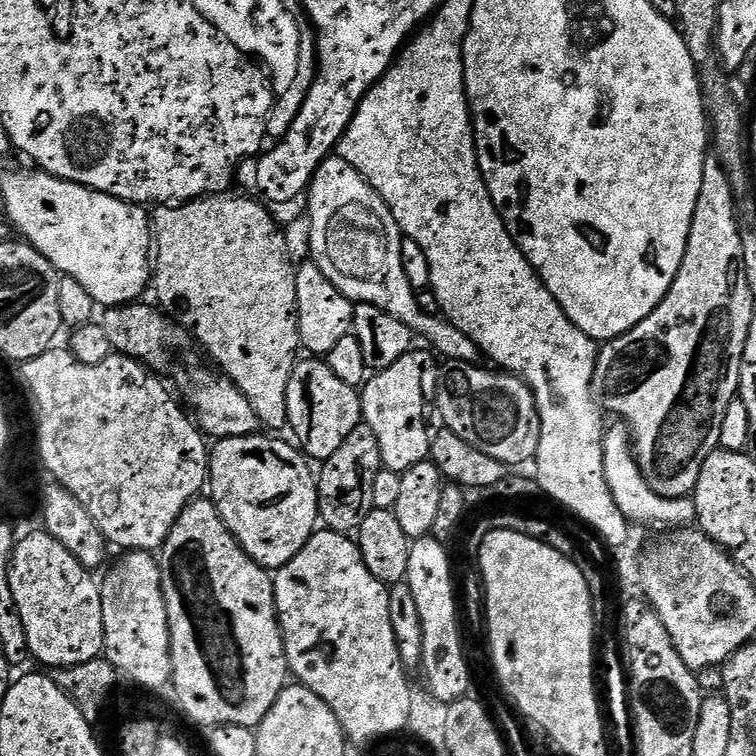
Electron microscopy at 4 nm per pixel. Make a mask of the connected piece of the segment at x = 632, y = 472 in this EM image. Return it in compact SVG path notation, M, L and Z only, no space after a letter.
M624 422L612 423L604 429L602 460L606 482L610 486L610 494L614 494L614 502L618 502L618 510L622 510L622 514L629 522L636 523L637 520L640 524L668 524L664 526L672 530L691 525L696 514L695 499L668 500L665 496L657 494L650 486L650 482L646 482L640 463L636 461L636 445L632 443L632 429Z

